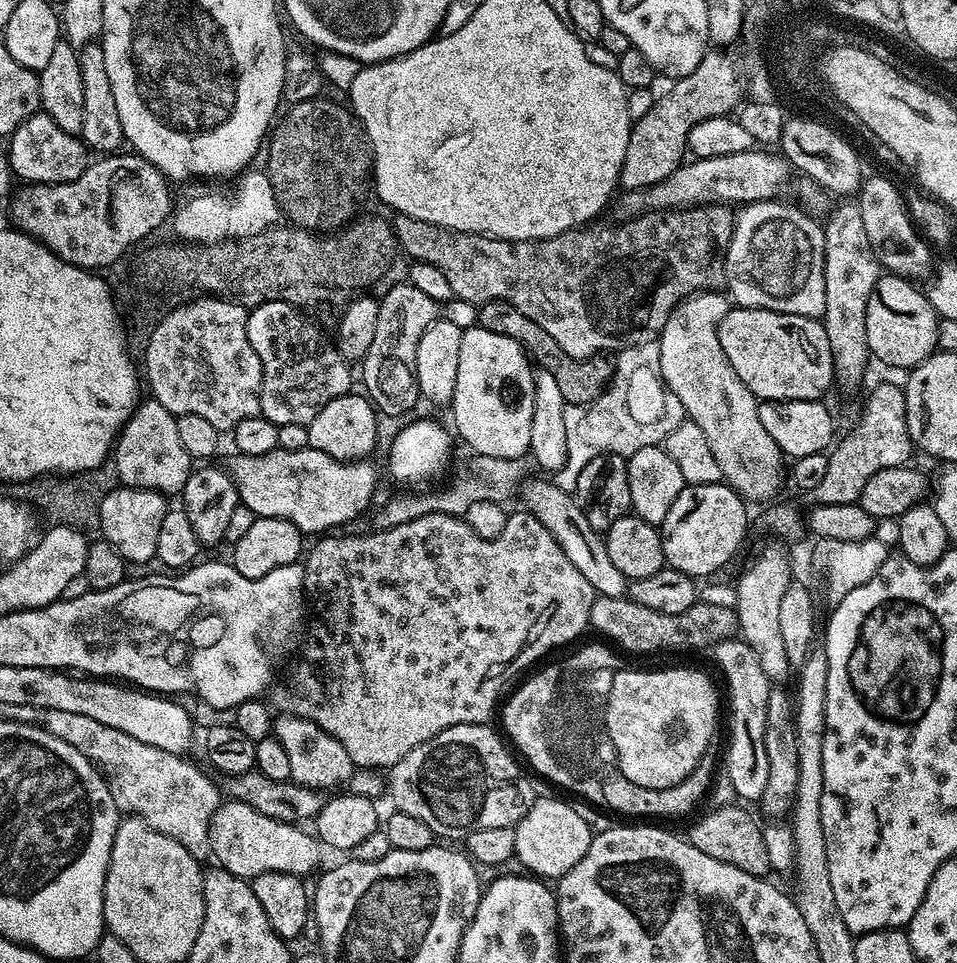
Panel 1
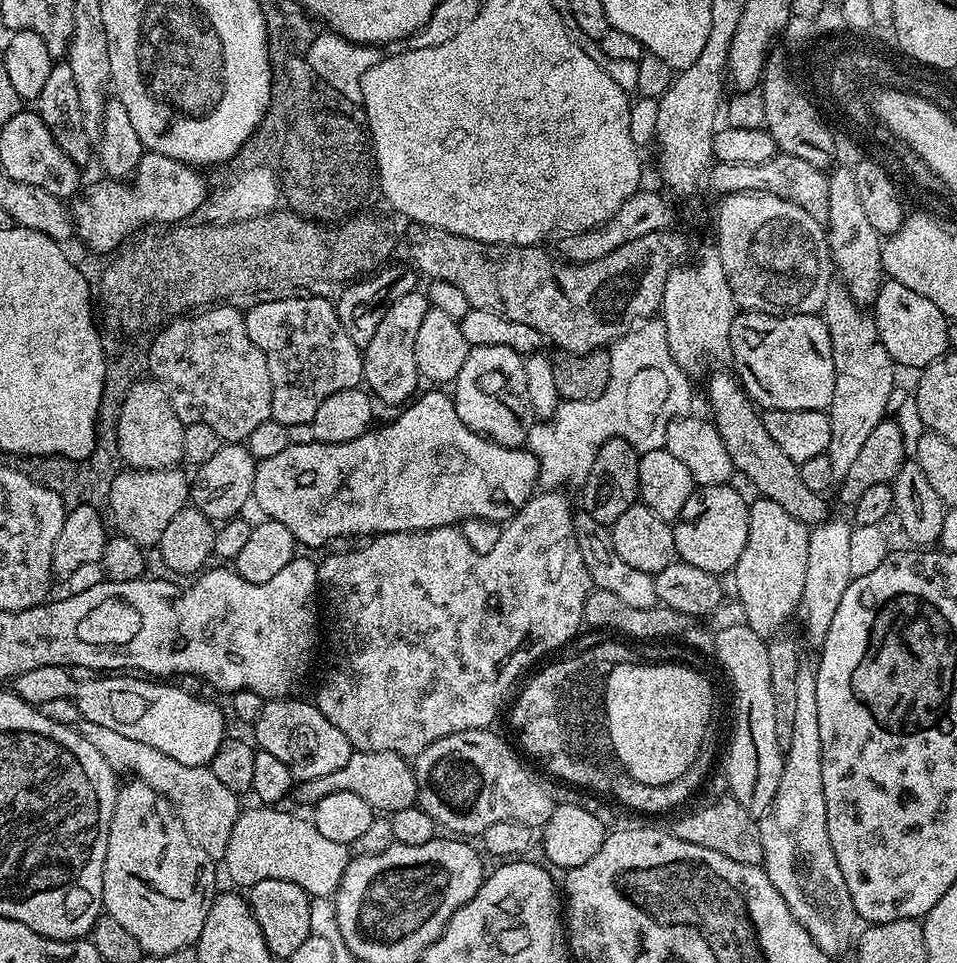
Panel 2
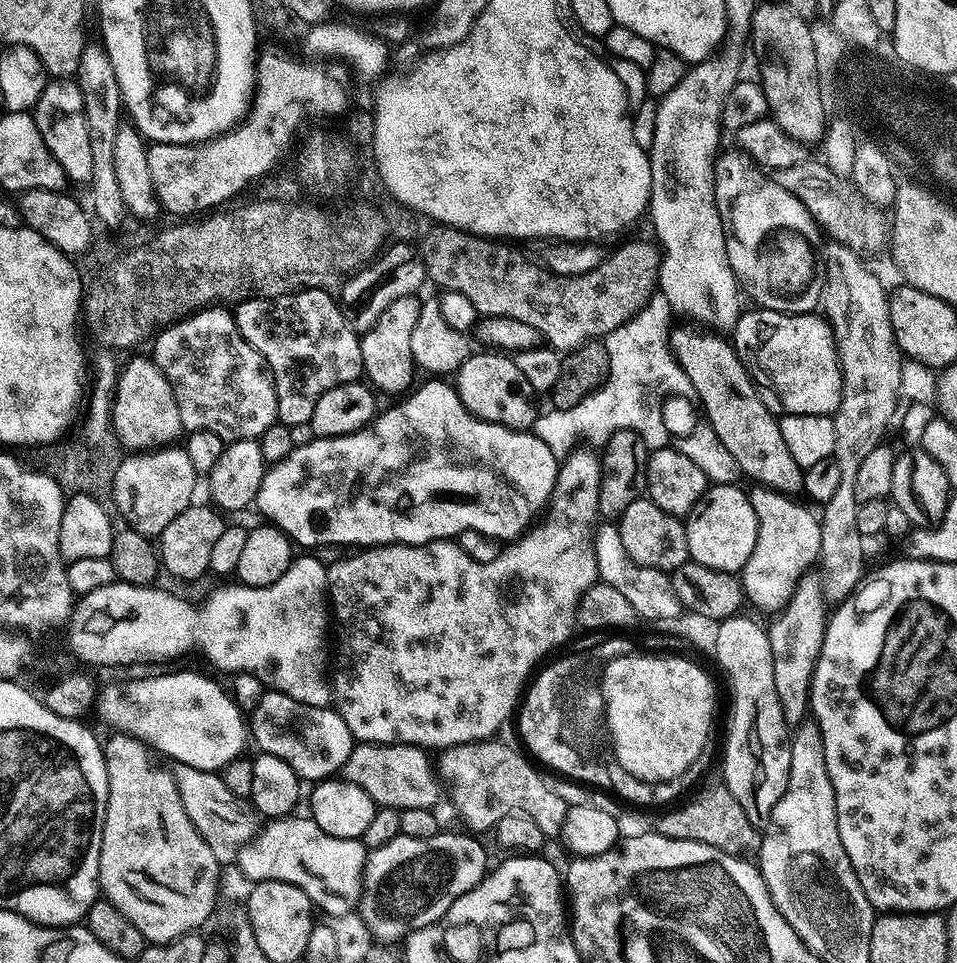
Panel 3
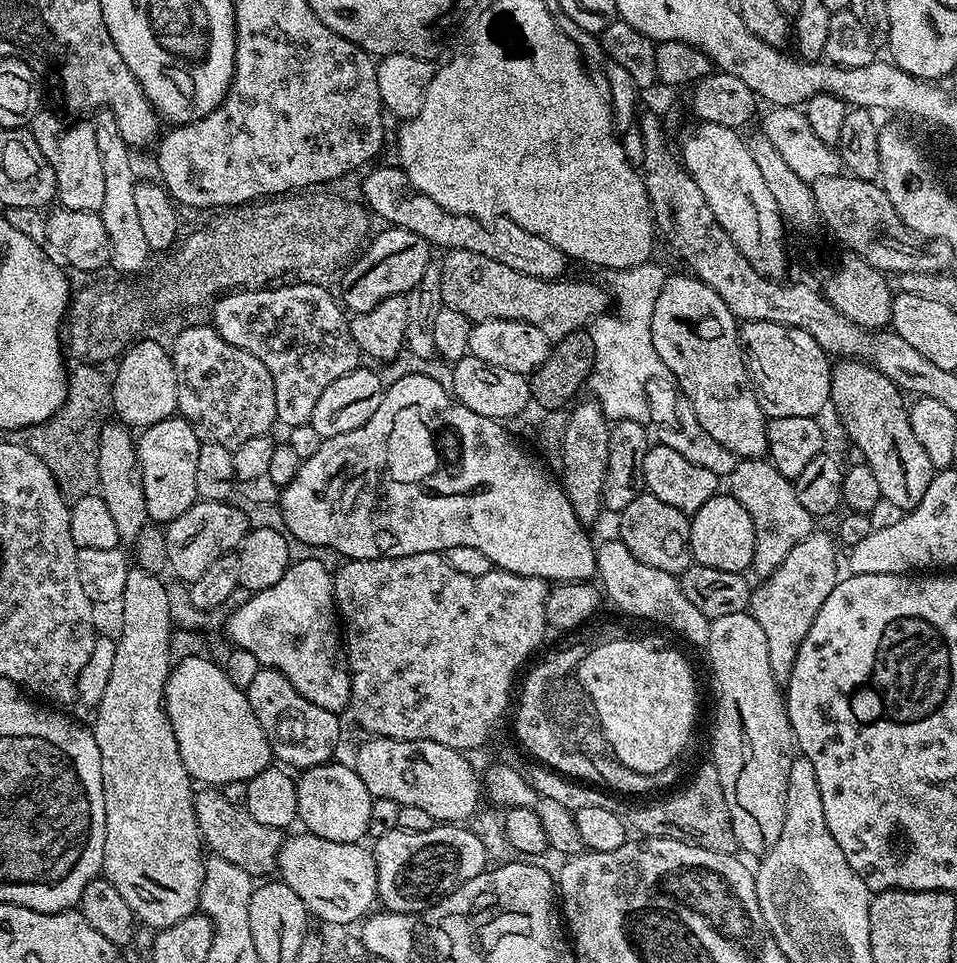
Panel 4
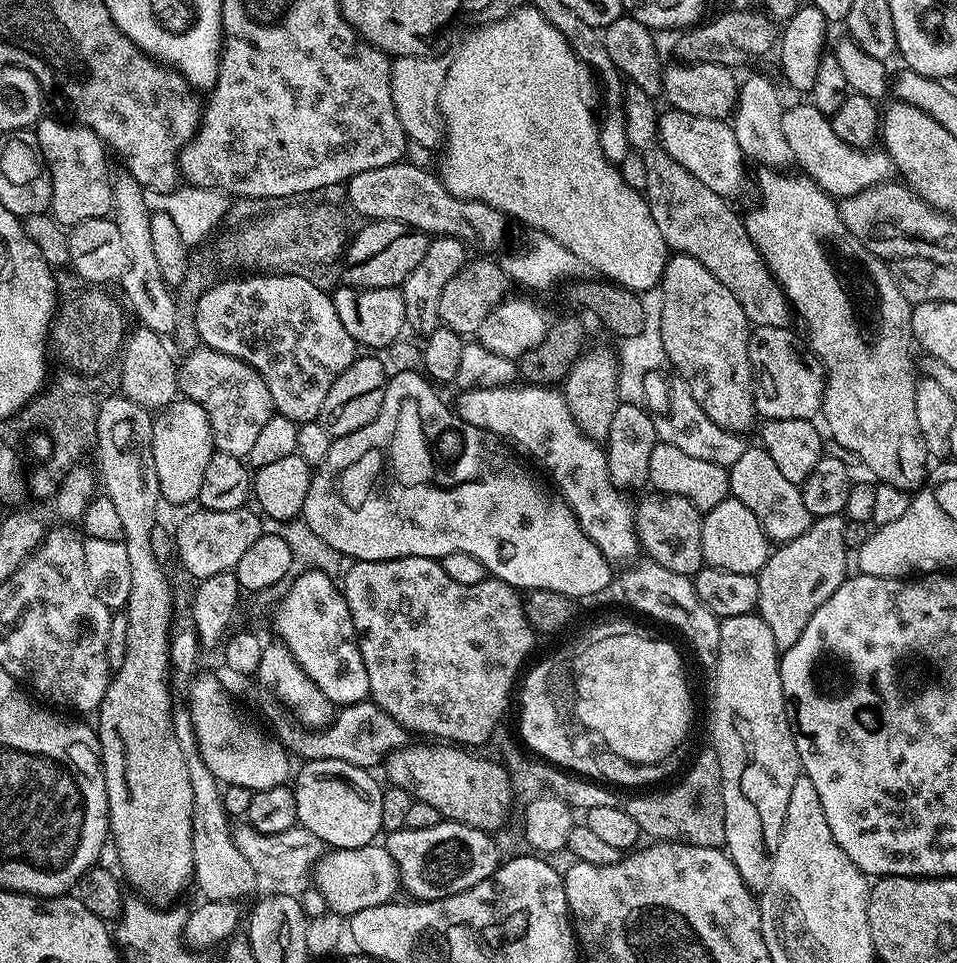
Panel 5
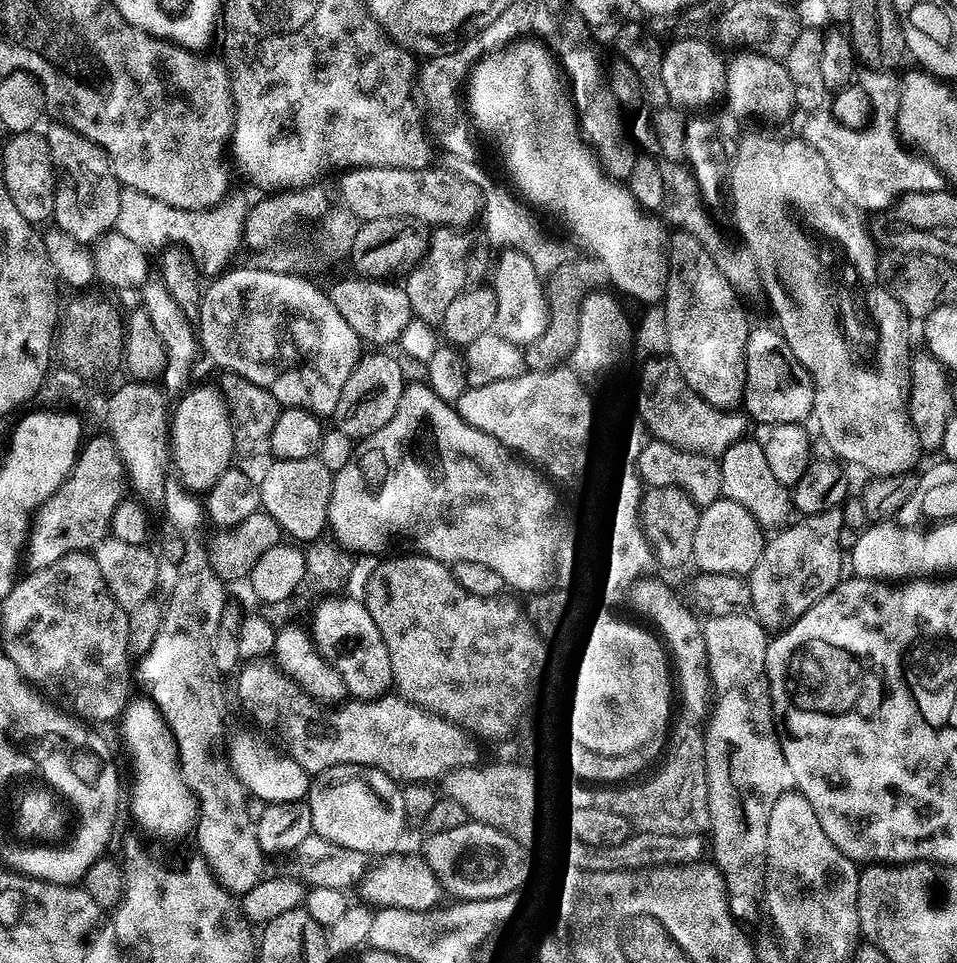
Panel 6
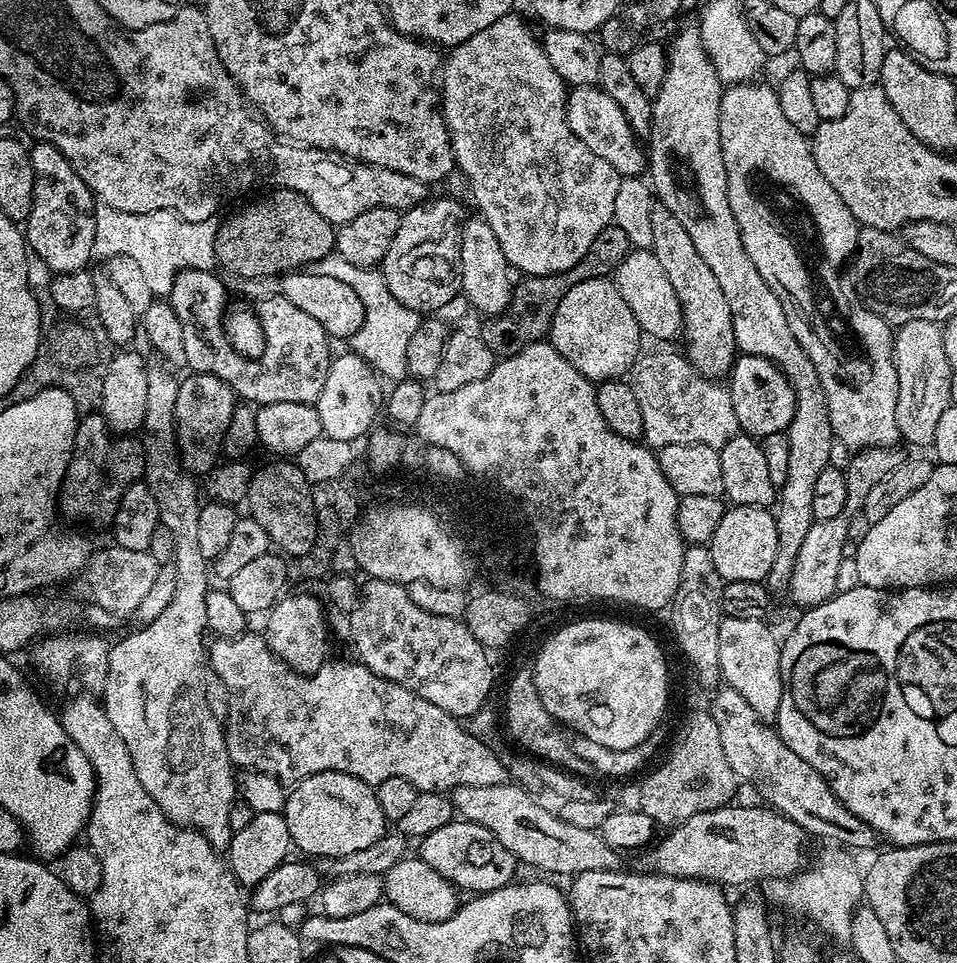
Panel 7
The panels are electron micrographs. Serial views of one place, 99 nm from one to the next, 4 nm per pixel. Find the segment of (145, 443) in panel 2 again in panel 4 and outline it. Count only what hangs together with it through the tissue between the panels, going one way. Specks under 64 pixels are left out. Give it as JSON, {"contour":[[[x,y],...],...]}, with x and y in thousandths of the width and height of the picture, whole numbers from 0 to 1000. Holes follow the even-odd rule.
{"contour":[[[146,351],[135,360],[121,378],[121,391],[117,406],[117,423],[120,431],[135,445],[149,447],[185,431],[186,397],[180,379],[180,367],[163,353]]]}

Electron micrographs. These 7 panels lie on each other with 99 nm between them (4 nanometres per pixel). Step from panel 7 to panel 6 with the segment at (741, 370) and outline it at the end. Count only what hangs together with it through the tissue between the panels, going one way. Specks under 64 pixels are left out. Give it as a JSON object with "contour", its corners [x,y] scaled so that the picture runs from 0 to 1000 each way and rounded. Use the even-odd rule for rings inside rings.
{"contour":[[[787,340],[782,346],[777,375],[780,405],[775,424],[790,440],[809,438],[840,440],[848,432],[851,422],[848,390],[840,383],[838,376],[830,372],[830,363],[825,363],[814,343],[810,340],[803,342]]]}

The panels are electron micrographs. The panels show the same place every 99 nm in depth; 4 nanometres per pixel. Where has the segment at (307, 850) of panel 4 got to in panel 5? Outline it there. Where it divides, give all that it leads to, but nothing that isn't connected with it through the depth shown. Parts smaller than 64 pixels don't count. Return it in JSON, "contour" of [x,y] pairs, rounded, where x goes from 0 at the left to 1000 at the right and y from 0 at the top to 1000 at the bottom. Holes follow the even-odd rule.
{"contour":[[[390,874],[377,881],[343,883],[329,894],[330,922],[348,948],[365,953],[385,942],[406,938],[413,931],[410,929],[416,926],[418,916],[414,896],[412,891],[408,891],[404,880],[397,877],[396,881],[395,877],[396,875]]]}

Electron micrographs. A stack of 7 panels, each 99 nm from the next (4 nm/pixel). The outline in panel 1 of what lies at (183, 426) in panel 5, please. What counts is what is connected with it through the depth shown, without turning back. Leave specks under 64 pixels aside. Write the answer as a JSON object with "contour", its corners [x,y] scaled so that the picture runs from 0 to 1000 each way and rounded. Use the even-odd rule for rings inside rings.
{"contour":[[[123,505],[111,517],[107,517],[104,547],[108,560],[115,563],[135,586],[150,586],[163,582],[165,553],[169,547],[169,538],[173,538],[178,526],[177,516],[170,511],[153,507],[131,507]]]}

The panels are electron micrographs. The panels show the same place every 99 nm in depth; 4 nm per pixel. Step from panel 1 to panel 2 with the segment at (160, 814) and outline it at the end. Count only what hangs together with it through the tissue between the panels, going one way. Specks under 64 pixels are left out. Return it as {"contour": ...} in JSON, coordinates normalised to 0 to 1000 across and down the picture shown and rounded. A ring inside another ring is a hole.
{"contour":[[[85,747],[82,758],[88,763],[90,771],[94,771],[98,779],[107,783],[107,787],[111,787],[118,802],[138,802],[134,804],[175,827],[185,849],[202,874],[211,879],[211,883],[215,883],[222,893],[233,894],[240,866],[245,862],[245,854],[253,839],[252,836],[247,836],[248,823],[236,820],[236,816],[232,816],[232,812],[224,808],[220,796],[190,795],[190,791],[182,791],[182,787],[169,783],[169,779],[153,775],[153,771],[140,771],[140,766],[131,766],[129,762],[114,758],[111,754],[102,754],[93,748]]]}

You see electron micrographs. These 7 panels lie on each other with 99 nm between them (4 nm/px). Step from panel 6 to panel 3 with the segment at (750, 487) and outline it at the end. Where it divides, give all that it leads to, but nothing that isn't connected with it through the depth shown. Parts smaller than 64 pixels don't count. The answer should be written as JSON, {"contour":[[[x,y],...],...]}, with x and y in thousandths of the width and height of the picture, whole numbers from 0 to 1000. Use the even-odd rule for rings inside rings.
{"contour":[[[797,505],[787,508],[782,511],[782,516],[784,525],[788,525],[788,538],[792,538],[792,559],[784,579],[780,579],[780,586],[771,597],[777,610],[778,624],[801,638],[809,638],[828,619],[833,603],[847,591],[844,589],[856,583],[859,563],[857,541],[843,522],[835,523],[835,518]]]}

